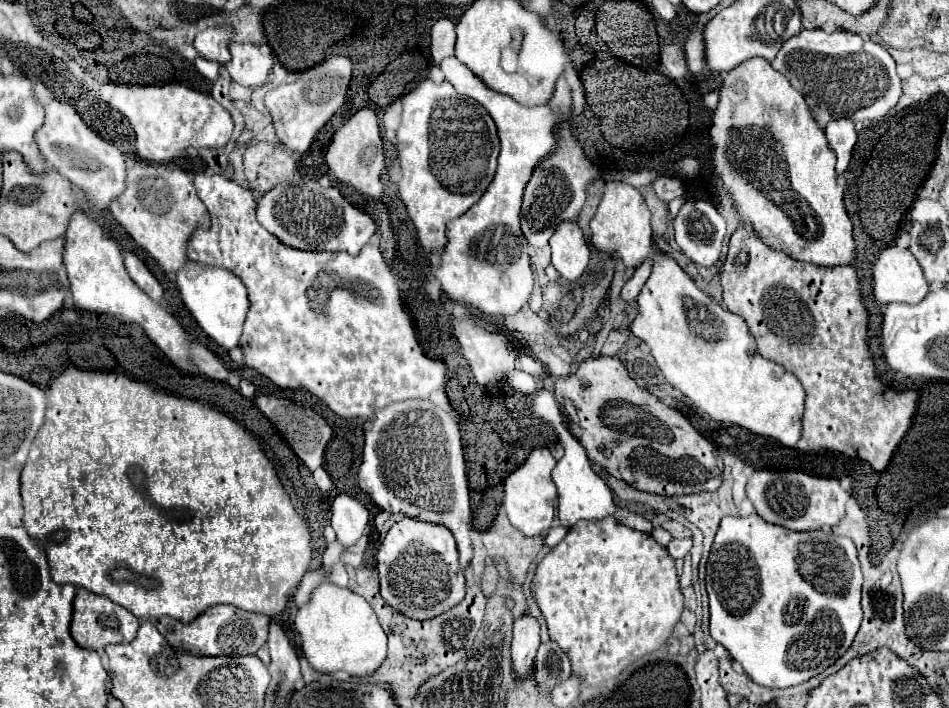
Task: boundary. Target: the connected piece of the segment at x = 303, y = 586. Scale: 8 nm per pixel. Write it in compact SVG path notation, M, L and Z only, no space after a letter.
M312 570L312 572L306 572L306 574L304 574L304 578L302 578L300 586L298 586L298 592L294 594L294 604L296 604L298 608L310 600L312 590L320 584L322 576L324 576L322 570Z

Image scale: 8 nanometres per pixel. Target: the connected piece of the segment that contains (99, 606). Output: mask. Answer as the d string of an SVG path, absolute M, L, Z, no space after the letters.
M78 588L76 598L74 598L74 616L70 624L72 638L76 640L78 646L88 648L88 650L98 650L108 644L120 644L120 642L132 642L136 636L140 622L134 614L130 614L126 608L114 604L106 596L98 596L88 592L86 588Z

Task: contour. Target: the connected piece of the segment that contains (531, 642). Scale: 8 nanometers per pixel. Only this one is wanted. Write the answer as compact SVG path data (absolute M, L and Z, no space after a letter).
M524 614L514 620L514 636L512 636L512 672L516 680L526 680L532 666L534 656L540 646L540 626L538 622Z

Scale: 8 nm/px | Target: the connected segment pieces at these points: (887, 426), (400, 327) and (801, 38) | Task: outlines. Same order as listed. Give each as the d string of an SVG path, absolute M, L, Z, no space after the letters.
M738 228L730 238L728 256L720 268L720 284L724 288L724 306L746 320L752 332L758 352L788 372L792 372L804 392L804 416L802 416L802 438L809 451L819 449L842 452L852 458L870 462L874 470L884 470L902 440L904 432L912 422L916 410L916 392L896 394L888 390L874 372L874 362L866 346L866 308L858 292L858 276L852 266L816 266L798 262L784 252L772 250L758 240L758 236L748 228Z
M198 174L194 178L194 186L198 198L210 212L210 228L196 228L196 232L192 232L186 256L192 262L224 268L246 284L250 310L240 338L246 366L256 368L256 372L264 374L280 388L322 392L322 396L316 398L346 420L362 418L364 430L376 410L410 398L424 400L430 392L442 386L446 368L442 362L424 356L414 336L412 322L402 310L396 278L384 264L376 246L364 246L358 256L350 256L346 252L302 252L298 248L288 248L256 220L258 202L248 188L242 188L234 180L218 174L210 178Z
M820 28L800 30L800 34L782 44L772 66L784 74L802 96L810 96L818 108L832 118L848 118L852 122L866 118L878 120L886 116L902 96L896 62L888 50L870 38L862 38L848 30L836 30L832 34Z

